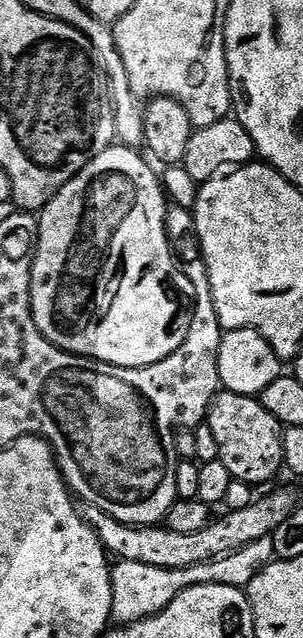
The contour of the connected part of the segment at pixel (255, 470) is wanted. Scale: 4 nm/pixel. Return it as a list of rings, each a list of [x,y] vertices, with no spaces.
[[[218,390],[209,407],[207,426],[215,436],[215,445],[219,445],[217,458],[223,461],[223,465],[227,465],[227,473],[231,473],[234,481],[250,485],[269,483],[283,471],[283,428],[278,419],[263,409],[260,398]]]

